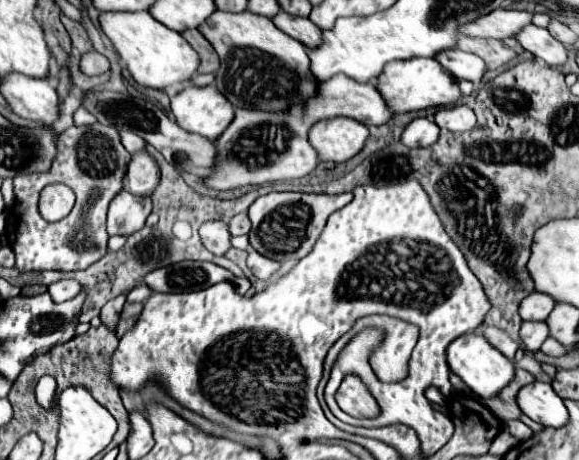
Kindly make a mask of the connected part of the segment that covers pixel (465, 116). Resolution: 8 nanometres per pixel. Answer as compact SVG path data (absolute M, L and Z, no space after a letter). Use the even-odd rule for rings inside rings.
M453 106L453 108L441 108L435 114L435 124L441 124L441 118L447 118L447 130L449 132L469 132L475 128L477 118L471 108L467 106ZM439 114L439 118L437 118Z

